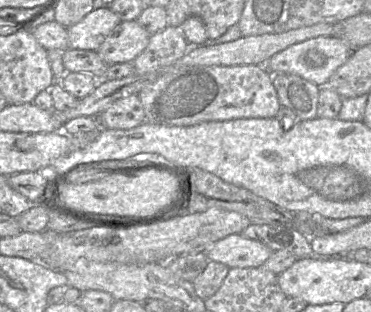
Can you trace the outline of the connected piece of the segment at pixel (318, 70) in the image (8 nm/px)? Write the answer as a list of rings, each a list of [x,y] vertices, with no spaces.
[[[318,36],[294,44],[273,55],[264,67],[273,75],[275,73],[290,73],[298,75],[319,87],[324,87],[332,74],[343,65],[354,50],[349,44],[337,37]]]

